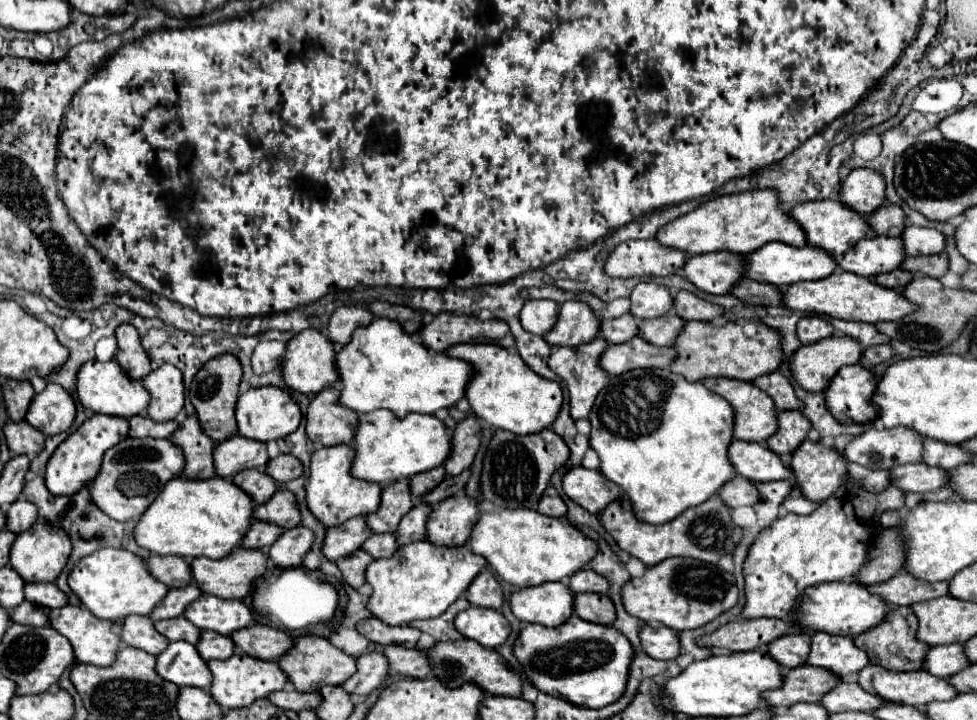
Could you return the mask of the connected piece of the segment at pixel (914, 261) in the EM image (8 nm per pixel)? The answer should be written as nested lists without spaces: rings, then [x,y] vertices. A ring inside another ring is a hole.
[[[942,252],[942,254],[932,254],[932,256],[906,258],[902,268],[910,272],[922,272],[934,278],[942,278],[948,272],[948,254]]]

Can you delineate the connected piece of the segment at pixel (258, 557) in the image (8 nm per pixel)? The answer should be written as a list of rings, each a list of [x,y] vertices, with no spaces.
[[[236,548],[230,556],[220,560],[210,558],[196,558],[192,562],[192,572],[198,588],[206,594],[220,596],[220,598],[244,598],[254,588],[254,582],[262,578],[268,570],[268,552],[266,550],[250,550],[250,548]]]

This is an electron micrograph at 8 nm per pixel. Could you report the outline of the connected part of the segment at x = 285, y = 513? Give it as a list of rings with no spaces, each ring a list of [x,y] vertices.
[[[278,490],[272,500],[256,506],[254,518],[280,524],[284,530],[300,526],[300,508],[296,504],[296,496],[290,490]]]

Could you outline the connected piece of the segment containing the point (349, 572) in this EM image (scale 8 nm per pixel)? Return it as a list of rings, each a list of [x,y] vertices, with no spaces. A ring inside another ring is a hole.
[[[358,550],[356,554],[350,554],[350,556],[346,556],[346,558],[336,560],[336,564],[338,564],[338,568],[342,570],[344,580],[346,580],[350,586],[360,588],[360,586],[366,584],[364,572],[366,572],[366,568],[368,568],[368,564],[370,564],[372,560],[374,560],[374,558],[372,558],[368,552]]]

